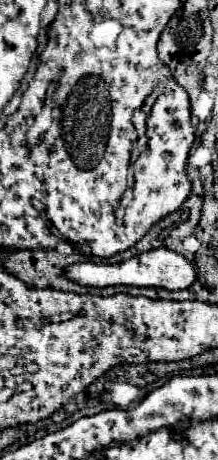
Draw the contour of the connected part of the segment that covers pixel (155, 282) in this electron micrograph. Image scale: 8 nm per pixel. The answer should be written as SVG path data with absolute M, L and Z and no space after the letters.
M151 249L147 253L135 255L131 259L125 259L121 263L109 265L109 263L95 263L95 261L81 261L71 263L63 269L63 275L83 287L109 287L109 285L127 285L127 287L163 287L169 291L187 289L195 279L195 269L185 261L183 255L171 251L171 249Z

